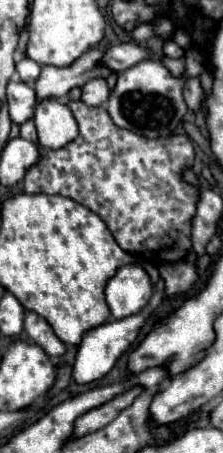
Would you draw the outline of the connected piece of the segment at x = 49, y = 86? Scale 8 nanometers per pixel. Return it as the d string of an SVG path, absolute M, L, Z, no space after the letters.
M89 50L71 66L41 66L41 74L35 82L37 100L65 98L71 88L81 88L91 78L109 76L111 70L99 64L99 56L103 56L103 50Z

